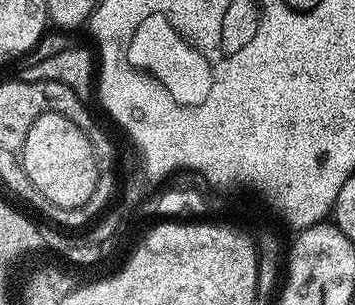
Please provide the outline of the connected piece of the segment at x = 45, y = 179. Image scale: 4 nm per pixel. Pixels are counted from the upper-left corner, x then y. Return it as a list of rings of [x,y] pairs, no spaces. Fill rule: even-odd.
[[[60,114],[37,116],[33,120],[33,128],[29,128],[29,136],[25,136],[25,144],[21,151],[21,161],[25,168],[25,176],[33,180],[37,192],[43,193],[52,204],[61,204],[61,208],[77,208],[81,196],[86,196],[94,185],[101,169],[99,158],[92,155],[91,137],[73,120]]]

